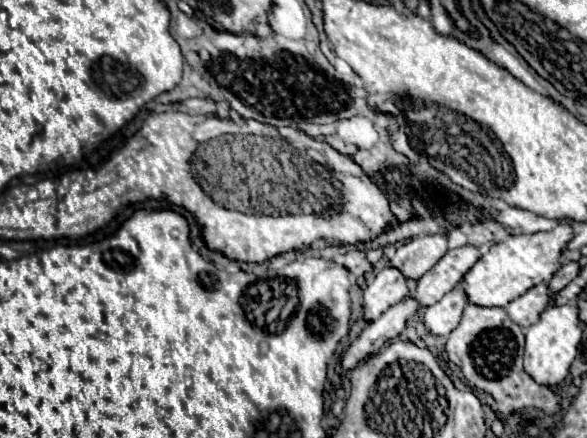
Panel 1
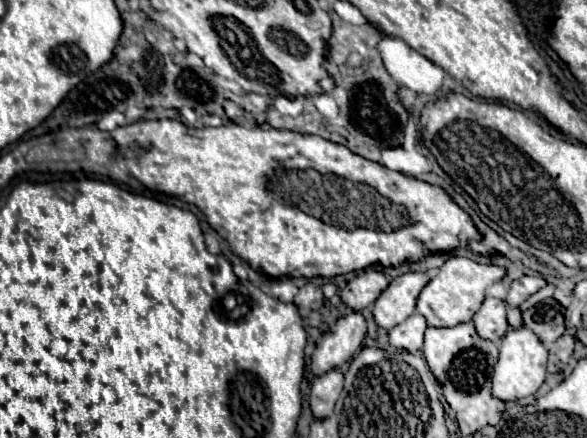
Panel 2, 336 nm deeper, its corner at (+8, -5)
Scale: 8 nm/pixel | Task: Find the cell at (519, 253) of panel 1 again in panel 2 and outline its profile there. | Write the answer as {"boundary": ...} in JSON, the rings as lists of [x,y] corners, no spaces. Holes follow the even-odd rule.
{"boundary":[[[450,256],[418,294],[416,312],[426,318],[428,326],[434,326],[434,328],[450,328],[462,322],[470,322],[474,316],[474,310],[478,310],[478,306],[484,300],[486,288],[498,282],[504,274],[506,270],[500,266],[484,266],[470,258]]]}

